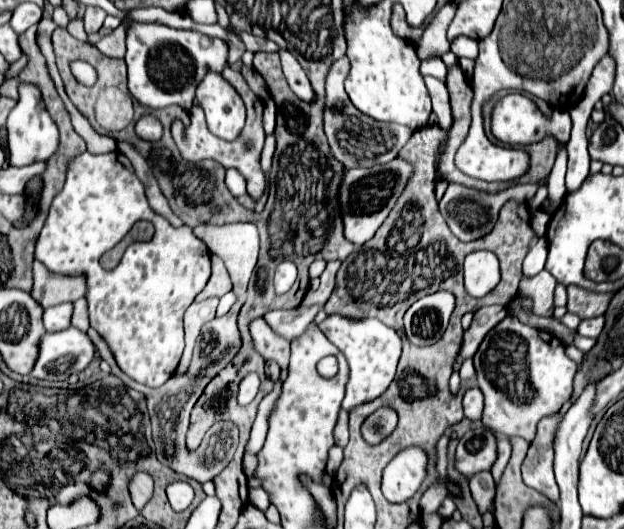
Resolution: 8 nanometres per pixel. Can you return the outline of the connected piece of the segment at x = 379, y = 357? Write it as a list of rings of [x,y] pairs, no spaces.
[[[327,315],[327,319],[319,323],[317,327],[349,361],[351,379],[349,379],[349,387],[343,399],[343,409],[349,413],[351,409],[377,399],[389,387],[391,379],[395,377],[397,361],[401,355],[399,335],[391,327],[383,325],[377,319],[369,319],[369,317],[351,319],[343,315]]]

